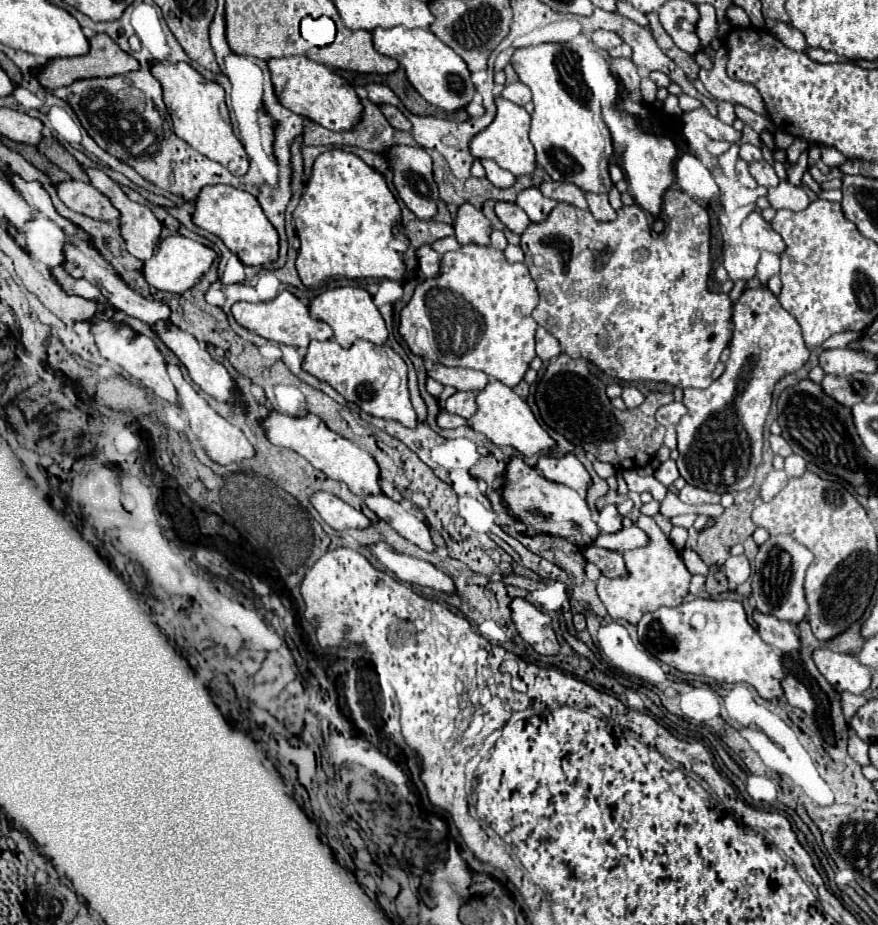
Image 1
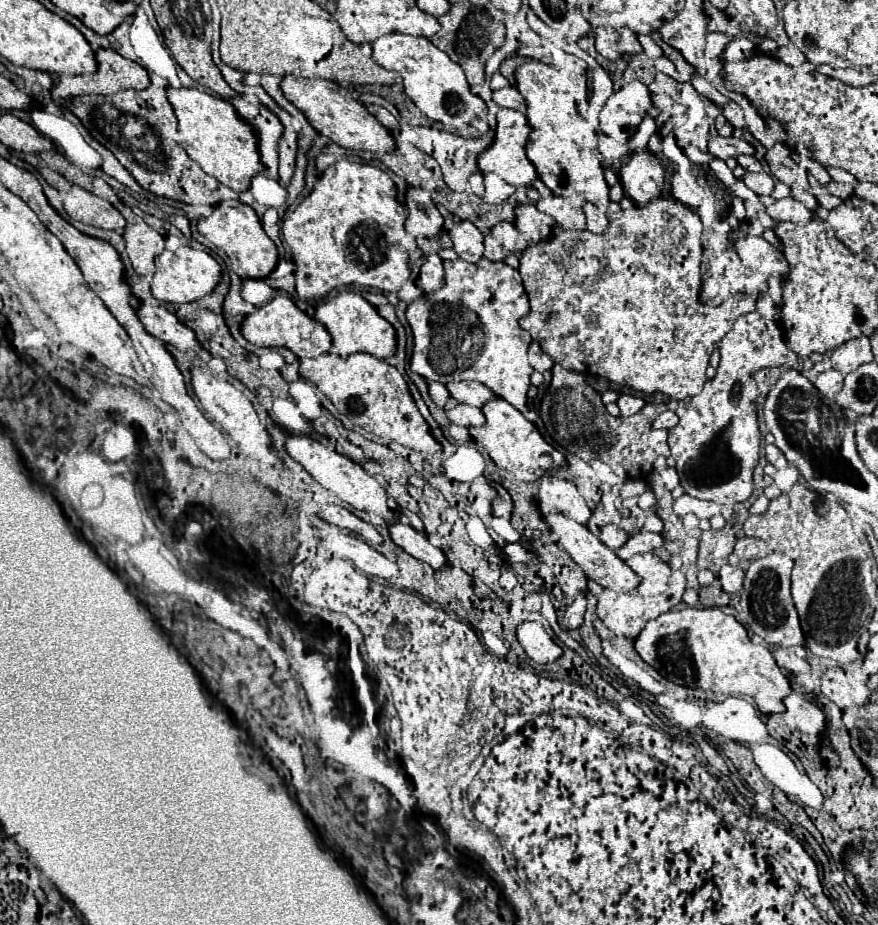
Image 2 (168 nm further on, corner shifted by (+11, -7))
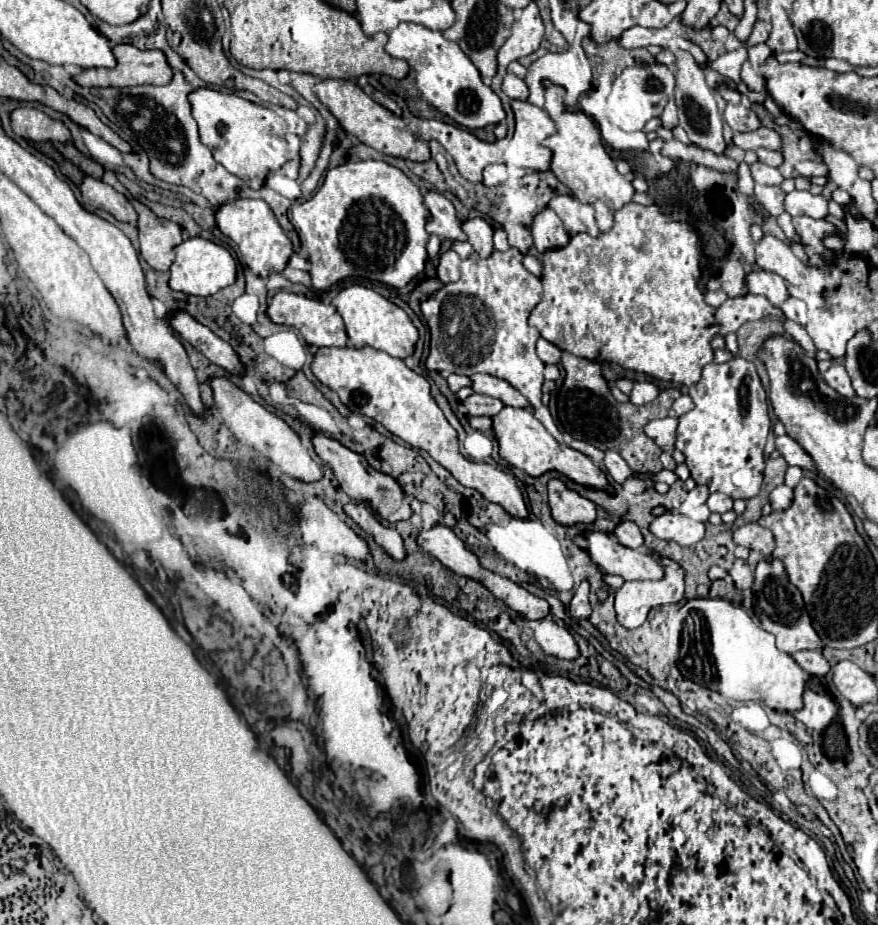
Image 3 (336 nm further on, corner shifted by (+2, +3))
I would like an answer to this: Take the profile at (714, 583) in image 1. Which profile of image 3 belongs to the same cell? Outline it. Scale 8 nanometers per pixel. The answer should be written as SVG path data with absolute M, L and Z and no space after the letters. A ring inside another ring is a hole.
M730 576L714 580L710 586L710 598L726 598L726 600L740 600L740 590L736 590Z

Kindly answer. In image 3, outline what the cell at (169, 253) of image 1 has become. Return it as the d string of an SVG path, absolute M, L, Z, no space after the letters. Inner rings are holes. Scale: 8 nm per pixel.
M188 238L182 244L174 248L176 258L170 266L170 288L194 294L194 296L212 296L224 286L234 284L236 280L236 260L230 256L230 252L210 240L204 238Z

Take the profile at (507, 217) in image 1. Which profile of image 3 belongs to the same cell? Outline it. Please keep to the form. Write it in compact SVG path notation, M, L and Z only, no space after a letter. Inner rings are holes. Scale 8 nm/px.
M504 224L504 230L508 232L508 242L510 246L518 248L522 254L528 252L528 248L532 246L532 236L530 230L522 224Z

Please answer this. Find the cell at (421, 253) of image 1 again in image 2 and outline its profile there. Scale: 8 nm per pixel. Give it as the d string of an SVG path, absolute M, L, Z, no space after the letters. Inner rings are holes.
M431 252L423 258L421 270L419 270L419 282L425 290L425 294L431 294L443 284L443 262L437 256L437 252Z

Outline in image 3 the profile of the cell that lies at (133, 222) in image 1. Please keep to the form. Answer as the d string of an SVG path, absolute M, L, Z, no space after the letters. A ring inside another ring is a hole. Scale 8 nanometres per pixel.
M106 170L102 180L113 186L116 191L126 196L138 212L138 240L140 256L154 268L166 272L174 260L174 246L182 242L182 228L166 218L158 218L150 208L135 199L119 182L116 174Z

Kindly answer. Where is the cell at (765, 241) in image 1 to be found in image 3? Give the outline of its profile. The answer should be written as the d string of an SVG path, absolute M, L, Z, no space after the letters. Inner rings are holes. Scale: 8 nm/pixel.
M764 234L756 242L756 264L764 270L780 274L786 282L794 286L800 284L802 276L806 274L806 266L802 264L802 260L792 254L788 244L772 234Z

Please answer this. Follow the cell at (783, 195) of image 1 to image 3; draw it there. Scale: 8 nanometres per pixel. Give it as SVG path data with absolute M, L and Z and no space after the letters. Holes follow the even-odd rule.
M794 190L784 198L784 210L790 216L812 216L826 218L828 200L824 196L814 196L808 190Z

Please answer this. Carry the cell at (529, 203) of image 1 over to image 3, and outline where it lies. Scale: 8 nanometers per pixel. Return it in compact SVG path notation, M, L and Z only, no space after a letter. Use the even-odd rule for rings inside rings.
M544 208L540 214L534 216L530 232L538 252L544 252L546 248L560 248L570 238L558 214L550 208Z

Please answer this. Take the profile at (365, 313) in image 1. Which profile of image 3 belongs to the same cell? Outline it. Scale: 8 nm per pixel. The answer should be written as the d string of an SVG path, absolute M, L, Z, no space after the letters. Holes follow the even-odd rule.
M352 284L344 290L340 290L340 294L332 300L332 306L342 316L346 334L354 348L362 348L364 344L368 344L368 346L372 346L376 350L384 350L386 354L396 356L396 358L406 358L414 352L414 344L418 340L416 326L412 324L412 320L408 318L408 314L402 308L398 308L394 302L386 300L378 292L374 292L366 286L360 286L360 284Z

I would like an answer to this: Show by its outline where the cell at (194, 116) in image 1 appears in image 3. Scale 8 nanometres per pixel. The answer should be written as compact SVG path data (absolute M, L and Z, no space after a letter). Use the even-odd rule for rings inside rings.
M198 88L190 92L188 102L198 124L200 142L212 150L212 156L218 164L222 164L234 176L242 178L250 188L262 188L266 174L286 162L286 122L268 106L254 104L236 94L218 92L212 88Z

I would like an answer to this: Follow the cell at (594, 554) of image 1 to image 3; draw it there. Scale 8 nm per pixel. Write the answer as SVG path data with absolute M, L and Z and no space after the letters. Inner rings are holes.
M586 532L590 558L606 572L618 574L624 580L660 580L662 566L654 562L654 558L642 548L632 550L618 544L612 532Z

